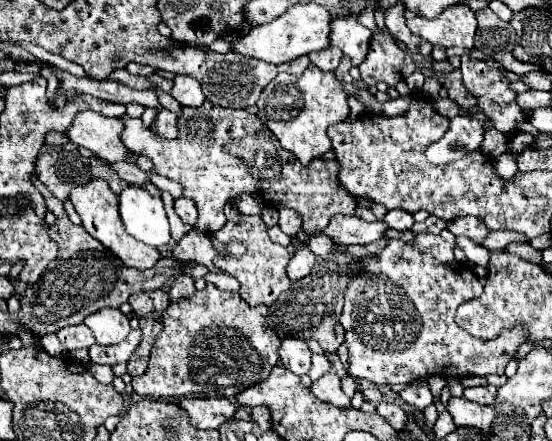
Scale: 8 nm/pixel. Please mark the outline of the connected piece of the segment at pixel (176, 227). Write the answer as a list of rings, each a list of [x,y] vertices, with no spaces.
[[[171,212],[171,214],[167,214],[167,216],[169,216],[169,222],[171,222],[171,238],[173,238],[175,242],[179,242],[179,240],[191,230],[191,226],[183,224],[181,218],[179,218],[175,212]]]

